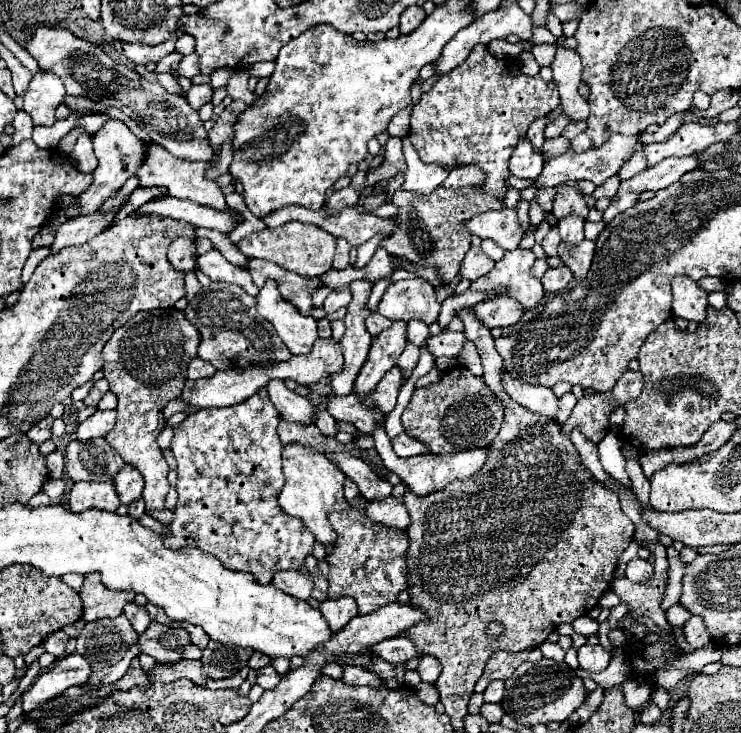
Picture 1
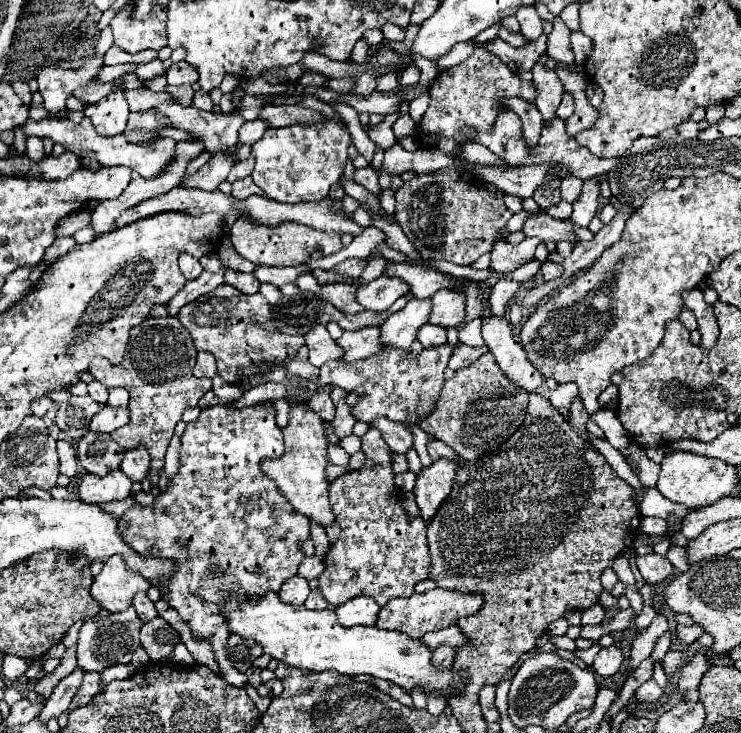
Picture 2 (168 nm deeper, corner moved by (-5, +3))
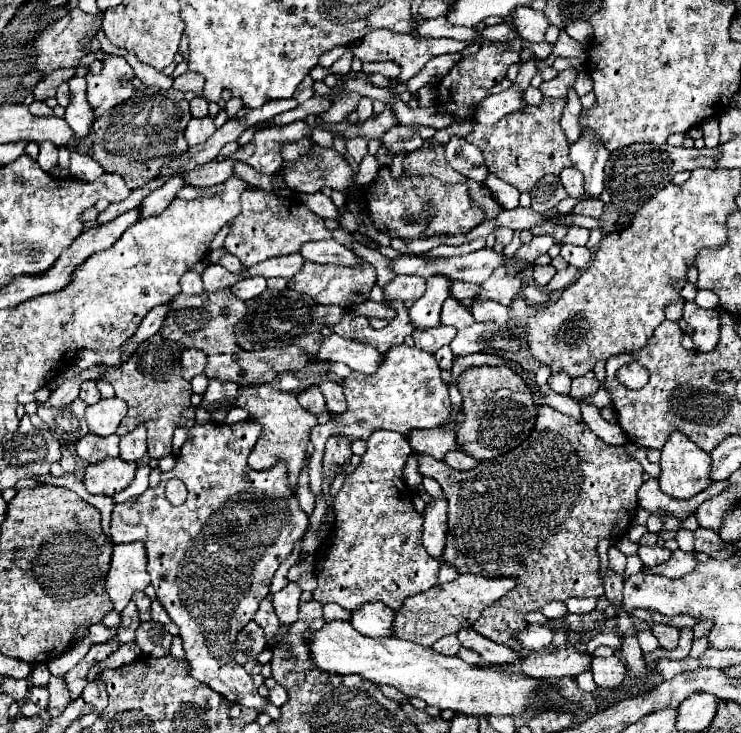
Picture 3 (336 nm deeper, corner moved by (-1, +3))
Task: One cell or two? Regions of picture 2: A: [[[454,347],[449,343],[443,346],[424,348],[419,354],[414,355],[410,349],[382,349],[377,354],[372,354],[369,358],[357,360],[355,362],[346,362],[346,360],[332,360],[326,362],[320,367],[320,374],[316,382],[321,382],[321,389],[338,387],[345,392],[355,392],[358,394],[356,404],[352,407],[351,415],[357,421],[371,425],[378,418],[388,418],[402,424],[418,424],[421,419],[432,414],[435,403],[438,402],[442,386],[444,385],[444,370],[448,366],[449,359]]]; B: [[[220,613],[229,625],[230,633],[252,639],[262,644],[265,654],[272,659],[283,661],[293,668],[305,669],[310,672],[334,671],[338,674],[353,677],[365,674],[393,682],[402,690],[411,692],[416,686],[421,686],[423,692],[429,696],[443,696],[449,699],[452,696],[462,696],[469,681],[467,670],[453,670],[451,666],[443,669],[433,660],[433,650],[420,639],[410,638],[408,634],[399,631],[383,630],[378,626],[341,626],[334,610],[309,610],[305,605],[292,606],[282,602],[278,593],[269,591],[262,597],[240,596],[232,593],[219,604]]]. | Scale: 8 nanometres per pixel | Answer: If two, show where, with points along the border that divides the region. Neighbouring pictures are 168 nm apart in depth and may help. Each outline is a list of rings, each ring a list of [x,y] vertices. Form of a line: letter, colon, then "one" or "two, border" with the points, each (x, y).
A: one
B: one

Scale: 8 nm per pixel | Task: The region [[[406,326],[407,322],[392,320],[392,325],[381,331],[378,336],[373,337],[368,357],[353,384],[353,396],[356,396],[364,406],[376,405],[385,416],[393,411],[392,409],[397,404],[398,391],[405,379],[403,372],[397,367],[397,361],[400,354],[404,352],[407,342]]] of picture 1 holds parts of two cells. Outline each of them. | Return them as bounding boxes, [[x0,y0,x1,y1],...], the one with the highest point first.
[[353,320,407,404],[363,365,404,415]]

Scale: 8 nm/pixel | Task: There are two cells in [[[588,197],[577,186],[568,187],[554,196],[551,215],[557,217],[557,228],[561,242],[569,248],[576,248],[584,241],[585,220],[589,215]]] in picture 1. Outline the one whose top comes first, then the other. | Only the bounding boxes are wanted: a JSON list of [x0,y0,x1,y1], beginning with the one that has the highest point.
[[551,186,590,220],[557,216,585,248]]

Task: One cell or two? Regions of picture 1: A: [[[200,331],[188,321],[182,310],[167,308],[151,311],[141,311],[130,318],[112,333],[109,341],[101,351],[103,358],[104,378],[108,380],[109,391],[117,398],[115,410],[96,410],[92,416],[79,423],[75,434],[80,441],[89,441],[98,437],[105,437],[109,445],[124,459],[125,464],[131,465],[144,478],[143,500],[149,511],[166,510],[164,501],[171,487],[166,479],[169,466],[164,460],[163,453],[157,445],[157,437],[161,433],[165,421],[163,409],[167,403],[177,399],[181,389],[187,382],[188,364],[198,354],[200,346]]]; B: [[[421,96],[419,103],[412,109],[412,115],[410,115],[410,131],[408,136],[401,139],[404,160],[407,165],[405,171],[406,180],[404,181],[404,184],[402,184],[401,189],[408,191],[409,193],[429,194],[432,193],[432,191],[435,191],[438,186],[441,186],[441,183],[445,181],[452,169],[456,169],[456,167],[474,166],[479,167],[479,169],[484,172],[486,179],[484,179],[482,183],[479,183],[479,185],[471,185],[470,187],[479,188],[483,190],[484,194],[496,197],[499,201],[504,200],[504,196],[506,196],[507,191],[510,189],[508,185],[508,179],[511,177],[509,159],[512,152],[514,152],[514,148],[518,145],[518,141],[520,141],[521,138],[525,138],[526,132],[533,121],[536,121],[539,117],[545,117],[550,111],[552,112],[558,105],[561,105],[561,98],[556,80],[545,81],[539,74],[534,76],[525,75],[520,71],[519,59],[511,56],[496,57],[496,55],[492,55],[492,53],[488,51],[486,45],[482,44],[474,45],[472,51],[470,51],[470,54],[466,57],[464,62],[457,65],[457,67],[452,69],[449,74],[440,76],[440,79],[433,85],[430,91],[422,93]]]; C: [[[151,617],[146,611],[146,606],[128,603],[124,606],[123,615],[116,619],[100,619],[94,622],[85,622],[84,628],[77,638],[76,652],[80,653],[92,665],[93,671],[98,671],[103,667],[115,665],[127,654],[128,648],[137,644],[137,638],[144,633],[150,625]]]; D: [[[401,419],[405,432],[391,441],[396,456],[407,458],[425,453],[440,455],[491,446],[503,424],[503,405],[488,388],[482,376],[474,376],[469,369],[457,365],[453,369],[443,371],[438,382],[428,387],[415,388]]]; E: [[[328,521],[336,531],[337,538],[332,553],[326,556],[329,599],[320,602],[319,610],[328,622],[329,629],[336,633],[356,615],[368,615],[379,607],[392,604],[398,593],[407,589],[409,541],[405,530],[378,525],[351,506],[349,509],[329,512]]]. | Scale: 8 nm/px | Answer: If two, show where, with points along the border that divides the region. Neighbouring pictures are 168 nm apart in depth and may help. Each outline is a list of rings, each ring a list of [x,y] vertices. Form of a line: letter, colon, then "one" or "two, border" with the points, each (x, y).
A: two, border (115, 410), (115, 422), (105, 436)
B: two, border (408, 136), (417, 155), (425, 163), (440, 164), (448, 172)
C: two, border (123, 613), (130, 624), (138, 635)
D: two, border (405, 431), (421, 441), (426, 446), (427, 452)
E: two, border (329, 599), (340, 598), (346, 595), (350, 596), (356, 603), (358, 614)

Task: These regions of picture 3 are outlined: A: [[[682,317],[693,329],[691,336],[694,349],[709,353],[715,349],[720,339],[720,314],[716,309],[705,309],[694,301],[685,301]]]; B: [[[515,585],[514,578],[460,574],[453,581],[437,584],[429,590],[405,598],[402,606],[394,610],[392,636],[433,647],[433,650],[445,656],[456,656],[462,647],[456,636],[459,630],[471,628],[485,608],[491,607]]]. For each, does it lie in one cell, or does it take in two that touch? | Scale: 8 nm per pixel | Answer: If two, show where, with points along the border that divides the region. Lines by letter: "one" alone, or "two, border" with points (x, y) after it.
A: one
B: two, border (455, 634), (443, 635), (431, 646)

